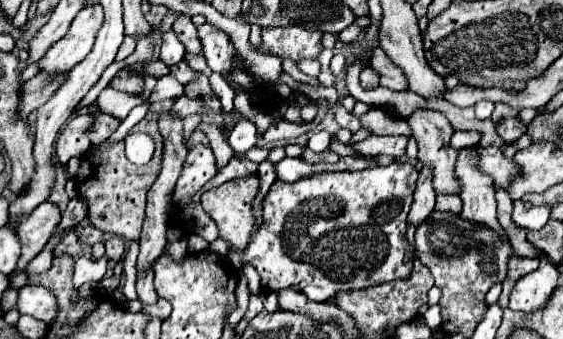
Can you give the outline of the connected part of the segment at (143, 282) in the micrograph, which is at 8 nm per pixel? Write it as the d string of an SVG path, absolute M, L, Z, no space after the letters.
M149 266L149 270L145 270L145 274L137 272L137 294L143 304L157 302L157 294L153 290L153 266Z

